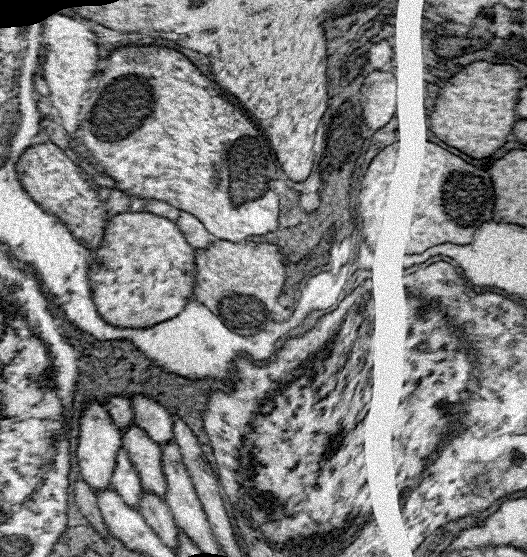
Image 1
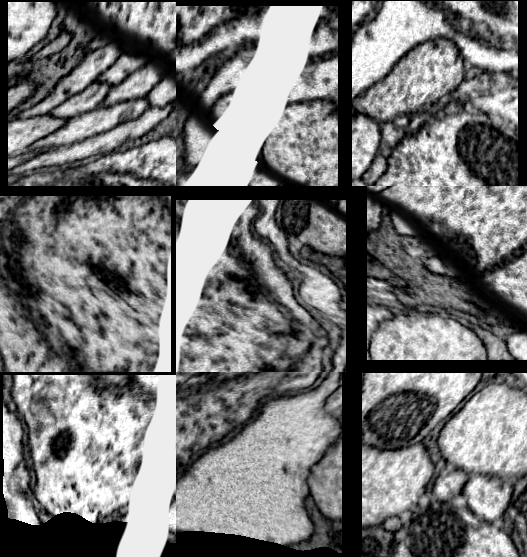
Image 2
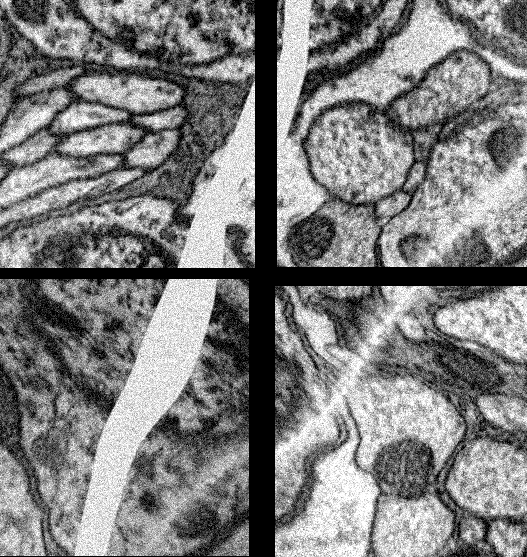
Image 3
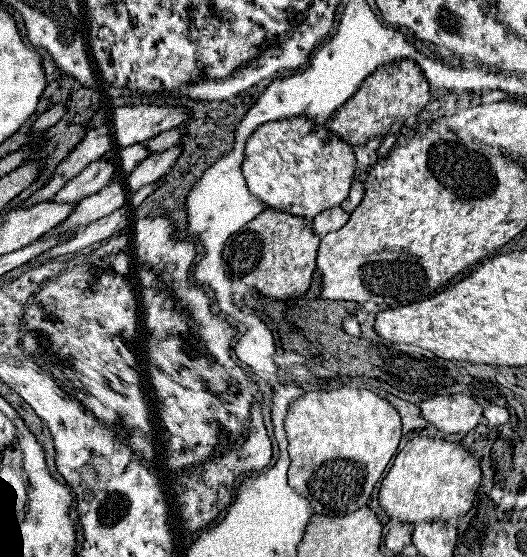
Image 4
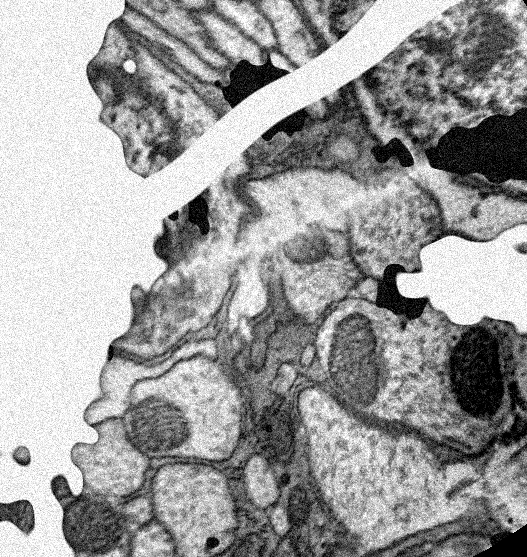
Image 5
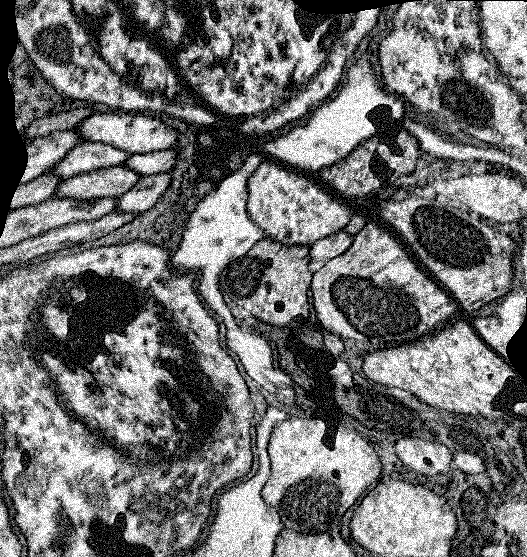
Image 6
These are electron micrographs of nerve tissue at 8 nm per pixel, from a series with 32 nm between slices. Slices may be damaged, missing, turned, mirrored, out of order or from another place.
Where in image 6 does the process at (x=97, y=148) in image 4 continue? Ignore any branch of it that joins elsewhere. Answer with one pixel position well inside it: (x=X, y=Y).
(x=41, y=155)

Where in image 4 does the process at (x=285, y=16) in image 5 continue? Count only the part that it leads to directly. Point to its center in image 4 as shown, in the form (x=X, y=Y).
(x=127, y=126)

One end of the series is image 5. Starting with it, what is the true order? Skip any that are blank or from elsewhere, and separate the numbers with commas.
5, 6, 3, 1, 2, 4

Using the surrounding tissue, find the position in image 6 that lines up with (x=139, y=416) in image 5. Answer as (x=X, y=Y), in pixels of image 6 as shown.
(x=291, y=512)

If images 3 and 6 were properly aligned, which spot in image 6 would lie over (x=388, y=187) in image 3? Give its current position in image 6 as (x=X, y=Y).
(x=327, y=228)

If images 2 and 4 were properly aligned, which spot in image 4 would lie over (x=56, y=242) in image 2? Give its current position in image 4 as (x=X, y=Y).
(x=88, y=321)

